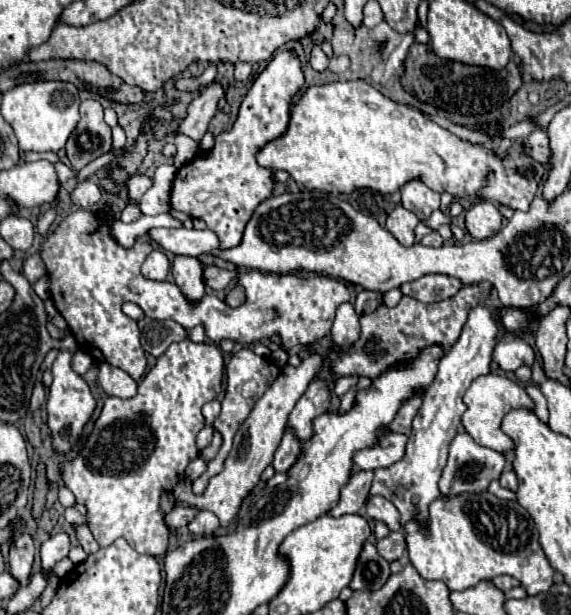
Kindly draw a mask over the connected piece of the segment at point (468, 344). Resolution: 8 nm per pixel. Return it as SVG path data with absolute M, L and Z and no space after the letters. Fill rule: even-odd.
M482 304L470 308L468 320L462 328L460 338L450 350L444 352L444 356L438 362L438 372L432 380L432 386L428 386L424 394L424 402L414 418L414 426L412 426L412 434L410 434L404 458L390 468L380 468L374 472L370 496L378 494L390 500L400 510L402 524L414 518L422 522L428 520L428 504L440 496L438 480L440 480L444 462L448 458L448 446L456 436L460 418L466 410L462 396L478 376L490 372L492 350L498 338L500 338L500 326L494 318L494 312ZM412 496L418 496L418 506L412 504Z

